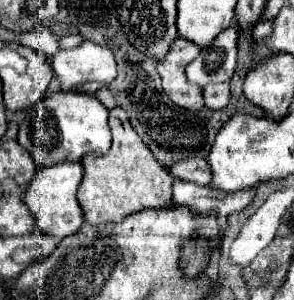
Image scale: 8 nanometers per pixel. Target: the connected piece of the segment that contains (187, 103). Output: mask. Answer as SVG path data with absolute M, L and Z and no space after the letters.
M177 38L171 44L171 50L159 60L157 70L163 80L163 90L177 106L185 110L201 110L203 94L199 86L187 82L185 68L199 54L199 46L185 38Z

